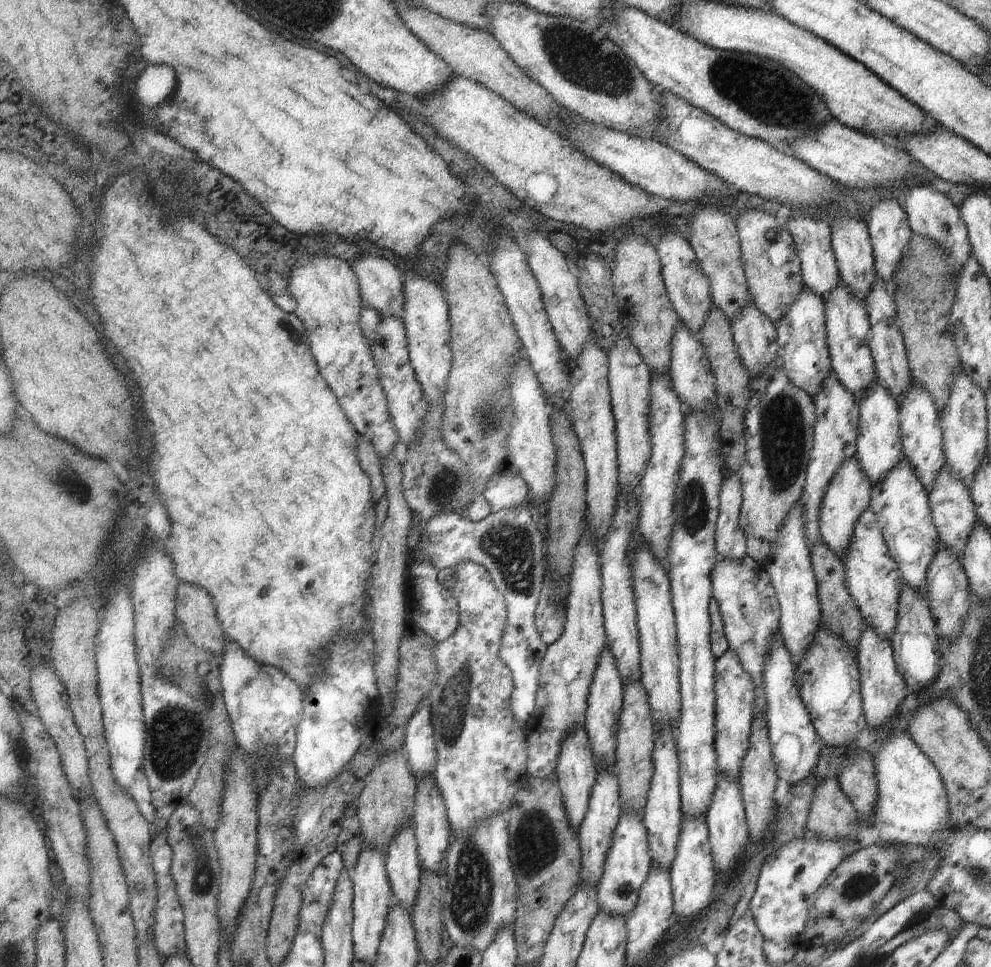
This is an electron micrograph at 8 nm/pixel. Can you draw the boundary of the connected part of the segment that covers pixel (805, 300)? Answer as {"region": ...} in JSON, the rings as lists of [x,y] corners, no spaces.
{"region":[[[803,286],[790,309],[773,326],[776,330],[776,356],[782,362],[781,370],[793,386],[813,398],[818,393],[823,379],[831,372],[825,342],[825,313],[822,298]]]}

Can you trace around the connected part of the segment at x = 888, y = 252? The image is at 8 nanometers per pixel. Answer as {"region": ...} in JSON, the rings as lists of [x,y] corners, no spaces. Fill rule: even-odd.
{"region":[[[882,200],[872,207],[866,227],[872,246],[874,272],[887,288],[893,288],[893,273],[898,262],[903,260],[912,235],[906,214],[893,200]]]}

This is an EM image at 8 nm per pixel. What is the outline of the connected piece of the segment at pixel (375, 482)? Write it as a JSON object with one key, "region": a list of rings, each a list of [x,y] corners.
{"region":[[[360,435],[359,442],[358,457],[360,465],[364,468],[369,480],[372,481],[374,501],[378,504],[387,493],[384,481],[383,464],[376,453],[374,444],[367,437]]]}

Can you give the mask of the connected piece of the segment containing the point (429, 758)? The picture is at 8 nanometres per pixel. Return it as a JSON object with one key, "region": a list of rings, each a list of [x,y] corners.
{"region":[[[425,700],[422,707],[413,715],[406,728],[405,753],[407,754],[412,768],[412,775],[421,781],[428,775],[433,776],[438,763],[438,748],[434,726],[432,725],[432,712],[430,703]]]}

